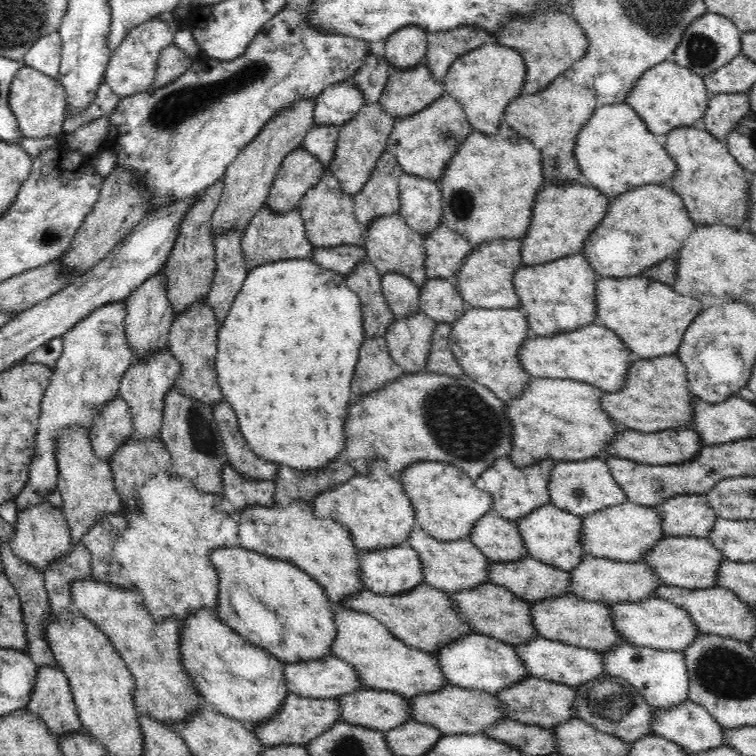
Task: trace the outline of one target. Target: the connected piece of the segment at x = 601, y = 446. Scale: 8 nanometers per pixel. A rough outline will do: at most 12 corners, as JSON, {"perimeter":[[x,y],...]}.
{"perimeter":[[532,377],[505,402],[507,456],[601,458],[618,426],[603,390]]}

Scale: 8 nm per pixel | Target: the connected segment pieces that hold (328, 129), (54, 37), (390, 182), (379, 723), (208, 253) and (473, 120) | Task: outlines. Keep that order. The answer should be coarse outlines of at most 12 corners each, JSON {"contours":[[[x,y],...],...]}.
{"contours":[[[313,125],[302,146],[322,161],[324,171],[336,150],[338,126]],[[59,31],[40,37],[22,64],[58,79]],[[386,150],[354,198],[366,227],[399,212],[398,160]],[[370,687],[336,697],[341,720],[385,733],[409,697]],[[224,177],[198,193],[164,274],[174,316],[207,300],[216,270],[212,215]],[[490,42],[454,60],[443,87],[494,135],[523,93],[524,58]]]}

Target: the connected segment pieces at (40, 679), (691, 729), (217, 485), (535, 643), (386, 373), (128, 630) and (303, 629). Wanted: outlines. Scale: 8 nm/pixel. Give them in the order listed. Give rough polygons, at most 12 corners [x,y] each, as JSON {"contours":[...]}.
{"contours":[[[38,667],[27,708],[56,737],[86,733],[68,677]],[[690,699],[655,707],[651,734],[688,753],[725,745],[725,729]],[[165,396],[173,471],[219,498],[228,460],[213,407]],[[538,636],[513,645],[530,677],[568,685],[606,674],[603,653]],[[364,337],[352,380],[359,399],[404,373],[385,337]],[[71,584],[77,610],[135,679],[166,726],[206,706],[180,660],[181,621],[138,590]],[[212,554],[216,616],[300,664],[330,653],[336,612],[288,562]]]}

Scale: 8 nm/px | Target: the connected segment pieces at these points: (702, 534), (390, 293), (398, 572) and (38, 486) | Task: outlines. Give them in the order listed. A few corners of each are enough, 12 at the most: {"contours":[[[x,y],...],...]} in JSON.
{"contours":[[[704,494],[653,506],[666,537],[708,538],[718,518]],[[381,275],[396,317],[419,310],[419,288],[406,275]],[[408,544],[358,549],[362,585],[400,596],[424,584]],[[125,301],[62,336],[17,511],[57,489],[61,430],[119,395],[133,359]]]}

